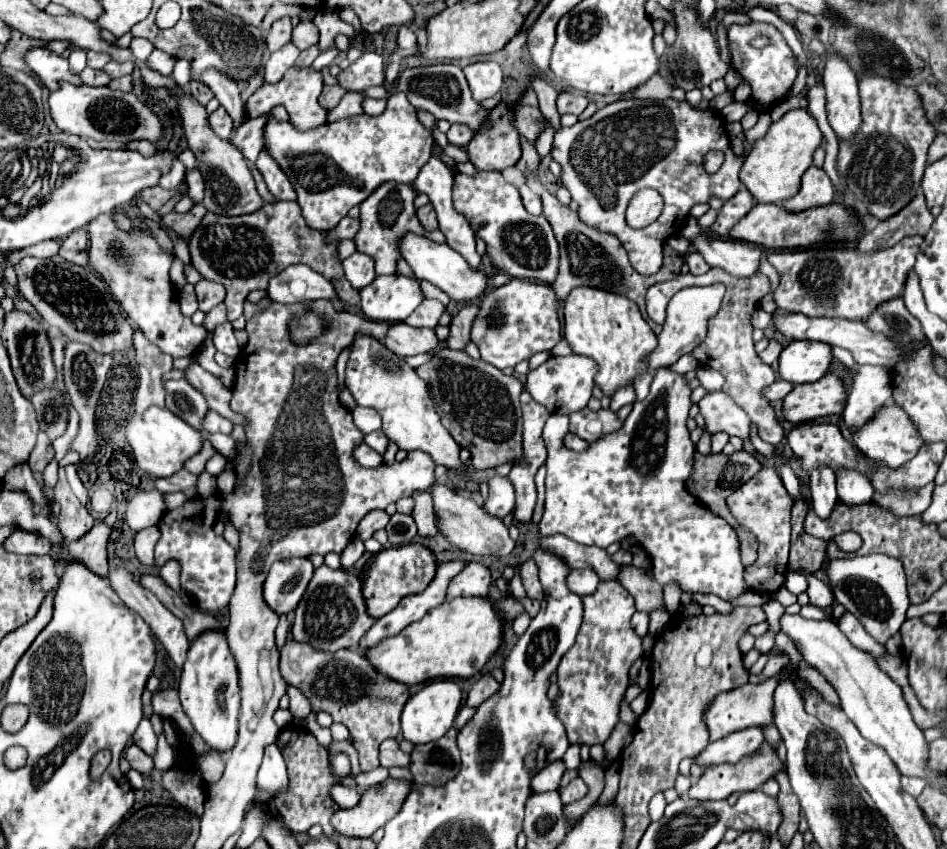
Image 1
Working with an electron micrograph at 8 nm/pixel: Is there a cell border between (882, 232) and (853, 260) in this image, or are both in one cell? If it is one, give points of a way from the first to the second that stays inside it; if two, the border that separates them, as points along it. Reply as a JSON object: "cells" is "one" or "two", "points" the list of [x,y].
{"cells":"two","points":[[855,244],[861,253],[870,253],[882,248],[891,248],[898,244],[900,240],[906,239],[906,236],[920,235],[924,237]]}

